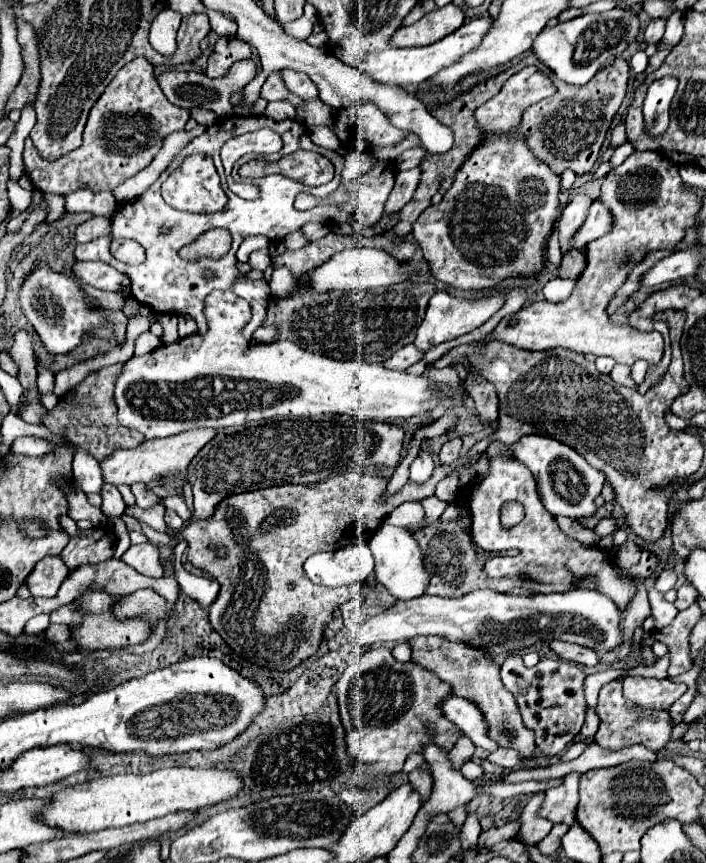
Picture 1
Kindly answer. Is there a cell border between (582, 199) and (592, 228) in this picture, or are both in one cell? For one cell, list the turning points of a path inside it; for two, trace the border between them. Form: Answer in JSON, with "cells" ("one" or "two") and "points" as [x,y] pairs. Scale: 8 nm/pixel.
{"cells":"two","points":[[571,248],[571,239],[576,235],[581,224],[585,223],[590,206],[594,201]]}

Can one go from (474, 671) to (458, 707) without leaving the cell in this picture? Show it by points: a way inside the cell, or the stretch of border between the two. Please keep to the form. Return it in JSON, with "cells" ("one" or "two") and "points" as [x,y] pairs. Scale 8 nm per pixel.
{"cells":"two","points":[[452,695],[472,700],[480,708],[481,714],[485,717],[485,722],[487,723],[489,738],[492,738],[497,746]]}

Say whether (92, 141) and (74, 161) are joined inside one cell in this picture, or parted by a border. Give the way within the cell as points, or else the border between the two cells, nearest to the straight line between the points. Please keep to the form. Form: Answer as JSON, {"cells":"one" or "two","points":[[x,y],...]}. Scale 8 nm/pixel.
{"cells":"one","points":[[85,152]]}

